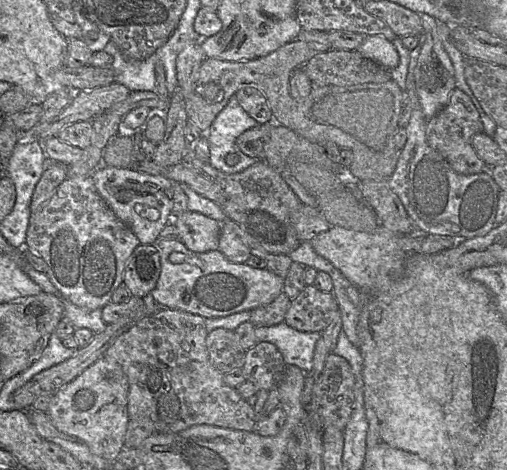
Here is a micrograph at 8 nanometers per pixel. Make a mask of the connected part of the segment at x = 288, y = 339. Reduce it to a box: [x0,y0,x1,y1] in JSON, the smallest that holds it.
[255,322,322,374]

